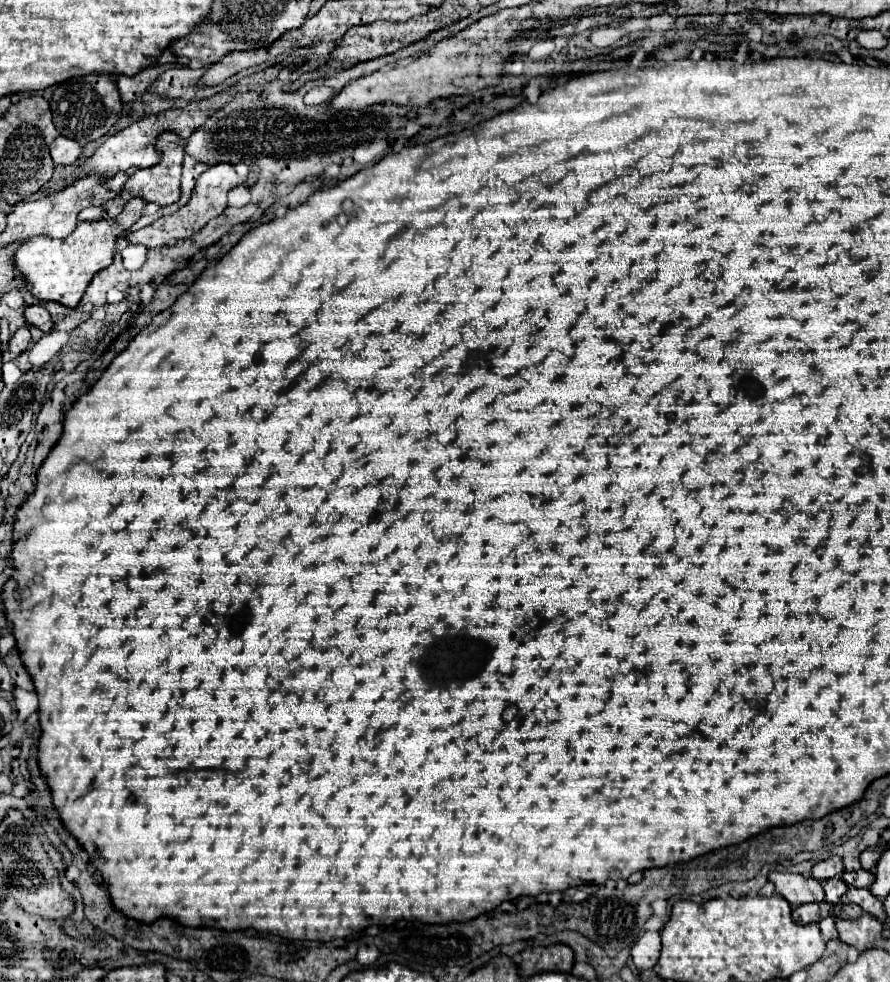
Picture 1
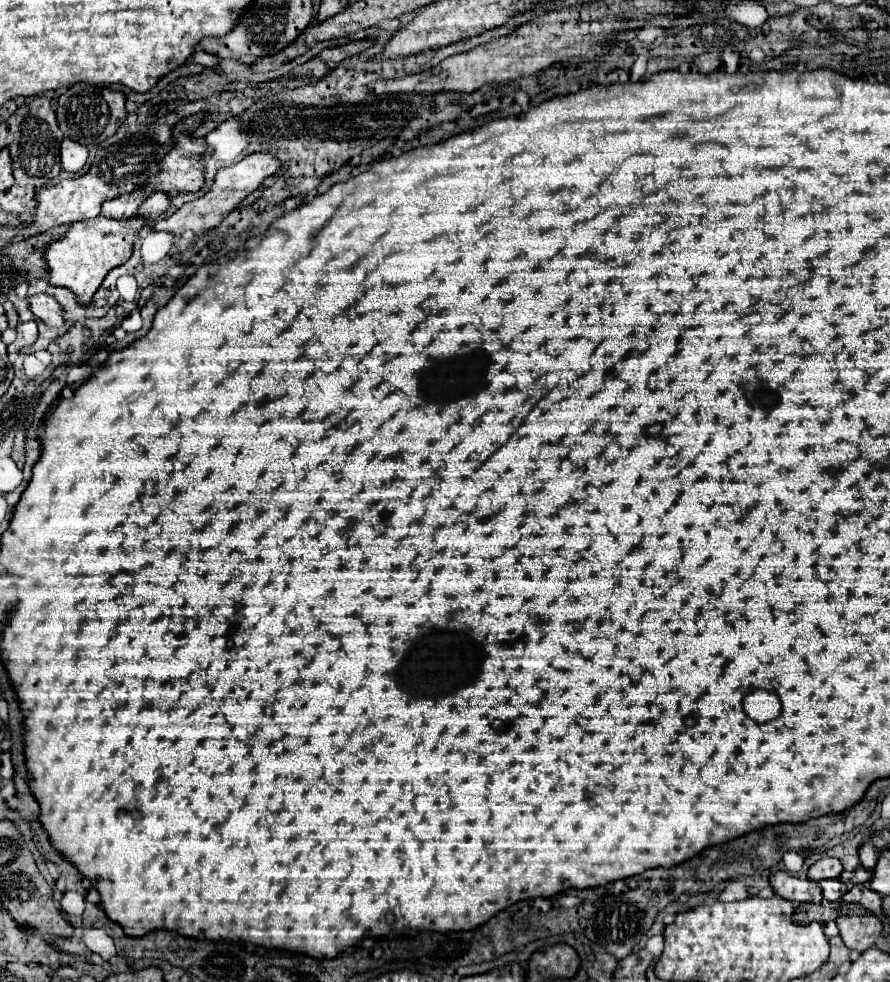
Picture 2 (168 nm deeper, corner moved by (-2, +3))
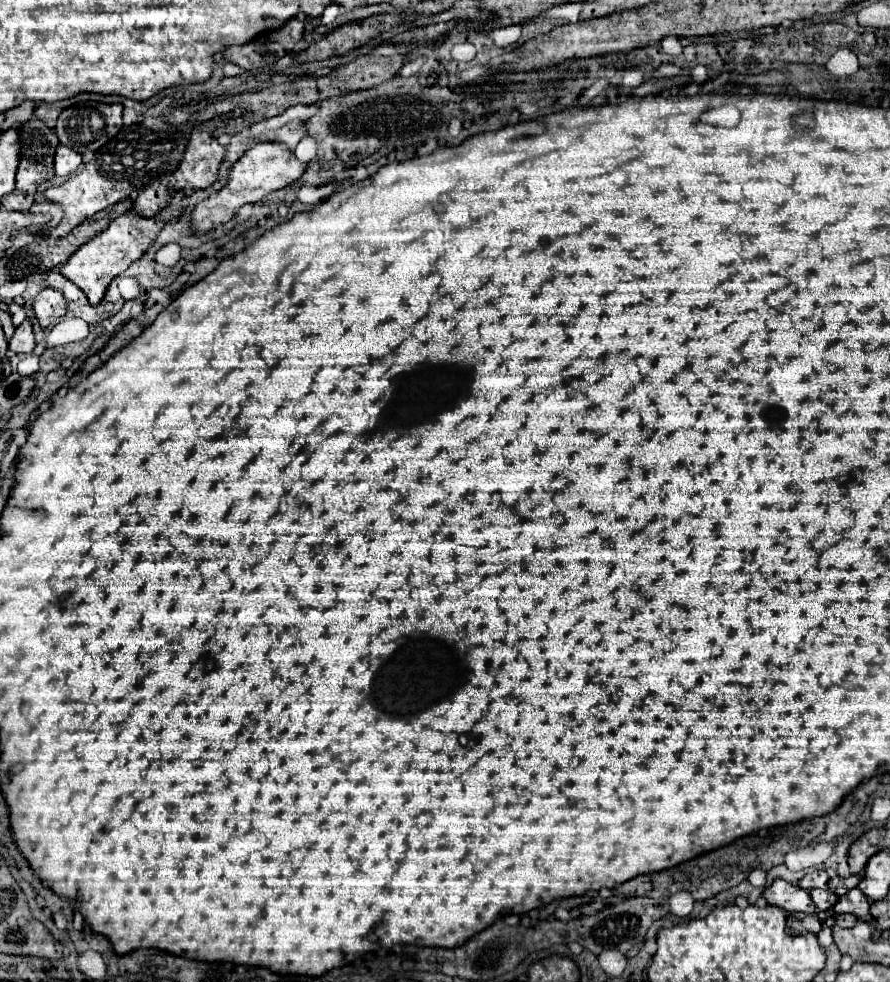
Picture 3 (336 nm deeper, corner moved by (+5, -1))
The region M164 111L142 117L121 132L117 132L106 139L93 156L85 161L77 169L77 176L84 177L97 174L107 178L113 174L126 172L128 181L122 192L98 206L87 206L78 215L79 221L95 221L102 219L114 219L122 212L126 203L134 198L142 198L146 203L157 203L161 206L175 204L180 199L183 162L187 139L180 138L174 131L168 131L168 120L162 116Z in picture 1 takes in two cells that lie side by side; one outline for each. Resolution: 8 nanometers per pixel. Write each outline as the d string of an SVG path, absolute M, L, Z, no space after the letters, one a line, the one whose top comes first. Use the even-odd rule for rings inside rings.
M164 111L142 117L142 119L124 128L121 132L109 136L105 140L106 142L95 151L95 154L77 169L77 176L84 177L97 174L99 177L107 178L113 176L113 174L122 172L131 175L135 170L158 164L161 154L157 149L157 141L160 134L168 131L168 128L166 128L168 126L168 120L162 114L164 114Z
M166 131L160 134L157 141L157 149L161 154L160 162L148 168L135 170L133 174L129 175L126 185L122 192L106 202L106 204L98 206L87 206L83 208L78 215L79 221L95 221L102 219L114 219L122 212L126 203L134 198L142 198L146 203L157 203L161 206L168 206L175 204L180 199L181 182L183 162L185 158L185 149L187 146L187 139L180 138L174 131Z

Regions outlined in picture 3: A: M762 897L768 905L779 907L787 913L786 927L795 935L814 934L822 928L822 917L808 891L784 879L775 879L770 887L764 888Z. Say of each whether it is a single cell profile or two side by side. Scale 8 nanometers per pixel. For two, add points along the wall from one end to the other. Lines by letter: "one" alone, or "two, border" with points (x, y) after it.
A: two, border (787, 913), (800, 911), (818, 914)

